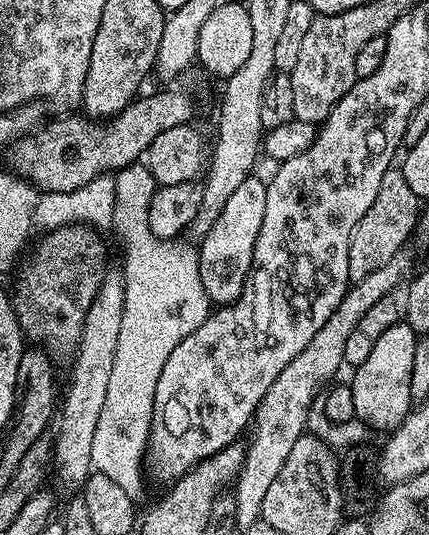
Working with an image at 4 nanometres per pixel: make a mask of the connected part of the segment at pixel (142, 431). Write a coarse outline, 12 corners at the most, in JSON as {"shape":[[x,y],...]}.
{"shape":[[120,169],[126,286],[94,471],[143,492],[157,378],[213,311],[196,247],[149,229],[157,185]]}

